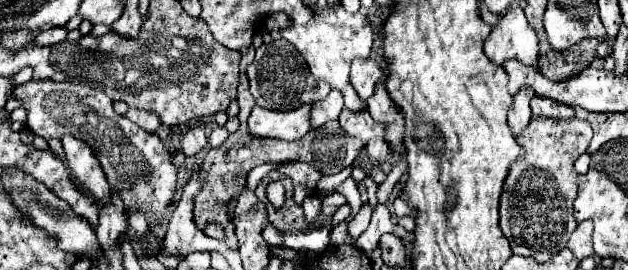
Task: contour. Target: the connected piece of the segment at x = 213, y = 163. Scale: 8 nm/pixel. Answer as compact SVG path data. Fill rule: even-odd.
M244 47L240 51L242 59L240 59L240 87L238 87L238 119L240 119L240 129L236 133L230 135L230 139L226 143L222 143L218 149L212 149L206 153L202 165L206 165L206 169L210 169L208 181L206 181L206 189L200 193L200 197L196 197L196 209L194 209L194 217L196 217L196 225L198 229L204 229L204 225L208 225L208 221L224 221L224 225L228 225L228 241L226 245L230 249L238 249L238 239L234 235L234 223L232 223L232 213L230 207L234 205L236 197L240 195L242 187L244 187L244 177L250 173L250 169L254 169L256 165L262 163L288 163L288 161L304 161L314 165L314 169L318 169L322 175L334 175L346 167L350 167L354 163L354 159L360 155L360 151L366 147L364 141L348 137L342 127L338 125L338 121L328 121L326 125L310 131L302 141L276 141L276 139L264 139L264 137L254 137L248 133L248 115L252 111L252 107L256 105L250 91L248 91L248 79L246 79L246 67L252 63L254 59L254 47ZM210 207L222 207L226 213L208 213Z

